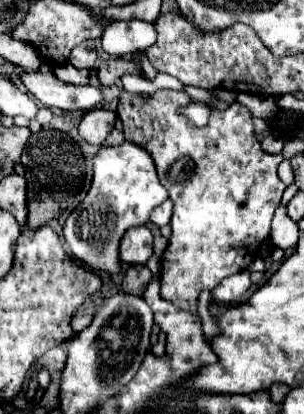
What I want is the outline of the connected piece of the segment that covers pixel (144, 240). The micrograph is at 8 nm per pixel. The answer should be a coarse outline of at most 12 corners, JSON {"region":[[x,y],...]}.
{"region":[[132,228],[120,242],[124,264],[146,264],[152,256],[152,232]]}

